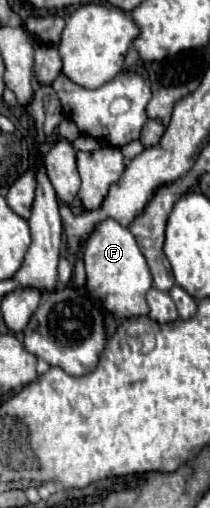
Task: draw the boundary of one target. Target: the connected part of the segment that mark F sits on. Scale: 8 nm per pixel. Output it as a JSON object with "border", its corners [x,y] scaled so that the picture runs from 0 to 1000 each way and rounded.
{"border":[[[538,429],[481,433],[395,480],[395,512],[414,531],[424,575],[462,583],[538,622],[624,626],[710,614],[690,579],[729,563],[729,547],[700,512],[605,445],[576,445]]]}

